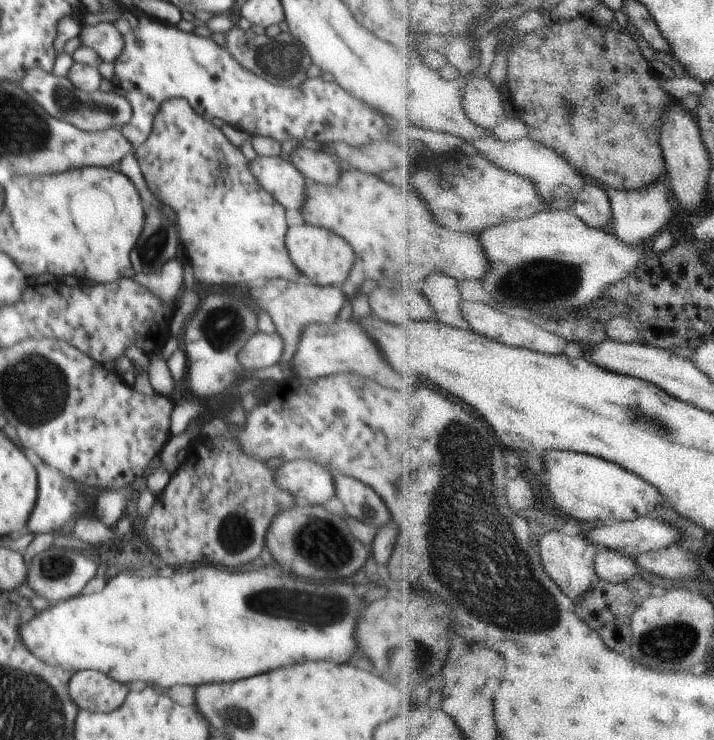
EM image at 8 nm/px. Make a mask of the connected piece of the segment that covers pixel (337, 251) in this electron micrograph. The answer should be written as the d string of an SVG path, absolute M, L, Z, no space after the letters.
M297 221L287 227L285 243L292 262L302 272L301 281L314 286L336 287L337 283L344 284L354 265L354 251L344 238L328 232L325 228L304 224L304 221Z

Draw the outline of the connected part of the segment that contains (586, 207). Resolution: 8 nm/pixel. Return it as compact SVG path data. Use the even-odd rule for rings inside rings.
M588 181L584 186L574 208L588 226L606 228L605 226L613 222L615 212L609 190L607 186L595 181Z

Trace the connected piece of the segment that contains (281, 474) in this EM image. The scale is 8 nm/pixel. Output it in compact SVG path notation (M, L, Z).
M292 460L292 462L275 465L274 482L278 484L280 490L290 492L297 505L322 506L336 494L333 474L326 468L322 468L322 464L318 464L314 460Z

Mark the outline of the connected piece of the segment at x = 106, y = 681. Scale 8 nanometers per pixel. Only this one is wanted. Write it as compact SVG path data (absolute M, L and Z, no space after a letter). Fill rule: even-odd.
M86 669L71 677L69 693L79 710L108 714L121 707L129 690L127 684L120 684L97 670Z

